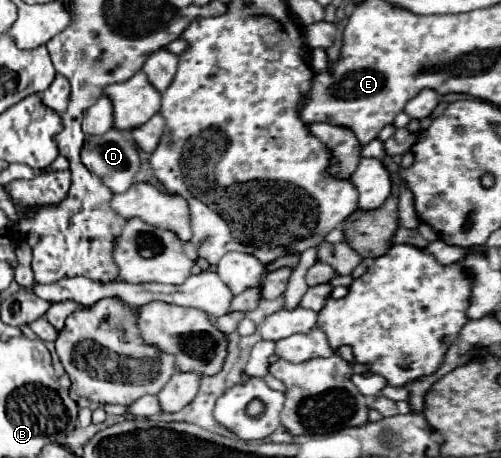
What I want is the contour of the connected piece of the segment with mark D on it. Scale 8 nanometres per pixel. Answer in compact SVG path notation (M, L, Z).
M111 128L109 132L105 132L101 136L85 136L81 160L87 166L87 170L97 174L103 180L103 184L107 188L111 188L111 192L115 192L115 194L125 192L133 184L133 178L139 172L139 164L141 164L135 142L131 140L129 134L125 134L117 128Z

